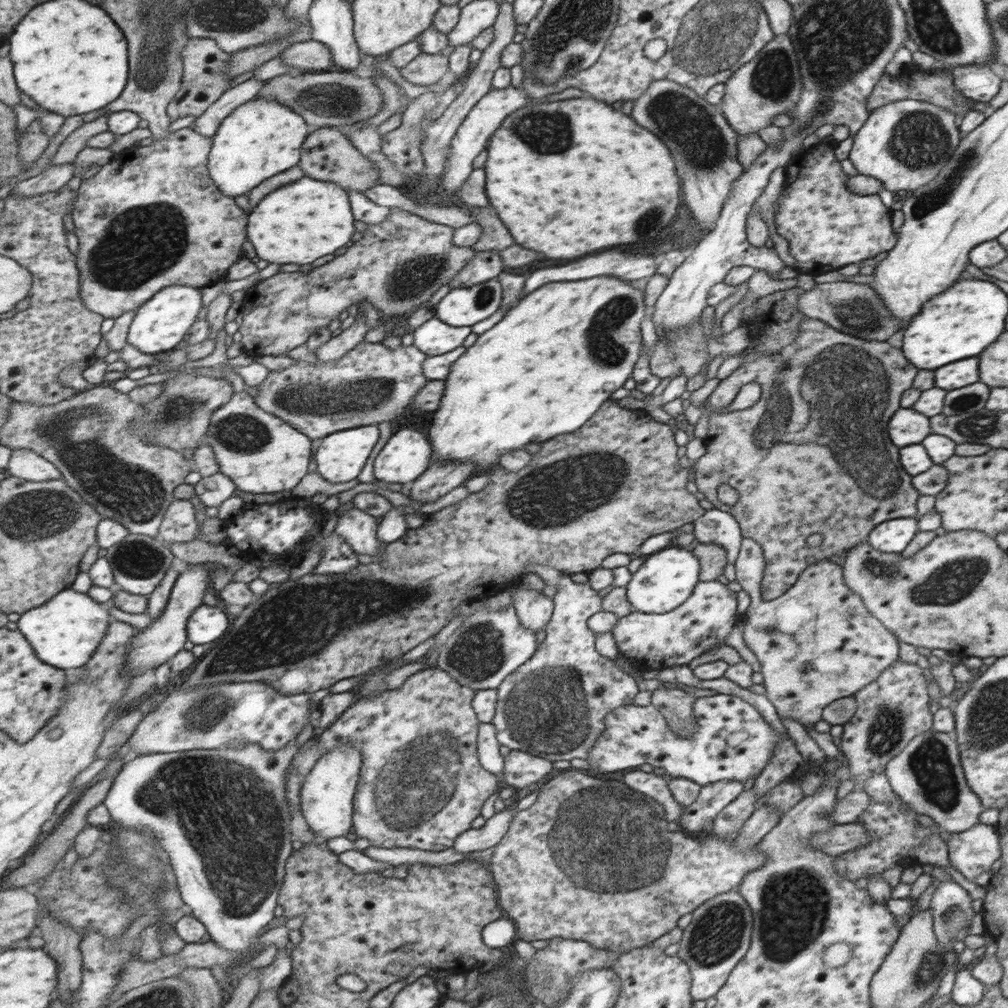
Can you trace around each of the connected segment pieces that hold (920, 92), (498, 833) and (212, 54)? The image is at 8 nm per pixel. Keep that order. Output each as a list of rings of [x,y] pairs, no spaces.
[[[939,64],[925,70],[913,65],[903,73],[897,74],[897,76],[881,76],[881,82],[876,84],[868,99],[865,100],[865,109],[871,112],[873,109],[883,107],[883,105],[910,99],[936,105],[945,109],[945,111],[949,111],[949,113],[953,113],[953,115],[964,116],[972,110],[974,102],[957,91],[952,83],[950,72],[950,68],[942,67]]]
[[[513,804],[499,812],[494,812],[484,823],[476,829],[468,829],[457,835],[453,848],[456,857],[463,857],[471,851],[485,850],[495,846],[500,838],[507,832],[509,823],[518,809]]]
[[[194,38],[187,42],[187,47],[183,49],[184,80],[178,95],[168,107],[169,117],[172,120],[193,116],[199,119],[221,96],[227,92],[239,78],[227,76],[229,73],[229,60],[231,53],[224,52],[211,38]]]

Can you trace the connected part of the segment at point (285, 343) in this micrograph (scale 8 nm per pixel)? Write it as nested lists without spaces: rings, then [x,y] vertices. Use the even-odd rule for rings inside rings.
[[[391,208],[389,214],[383,221],[374,224],[367,223],[366,229],[359,234],[359,239],[355,241],[357,244],[351,246],[349,252],[341,254],[341,256],[335,258],[333,262],[329,262],[329,264],[325,264],[325,266],[321,266],[321,268],[314,268],[313,270],[306,272],[277,272],[272,277],[259,282],[256,286],[251,286],[245,294],[240,310],[243,322],[239,326],[239,332],[241,334],[240,338],[243,351],[254,357],[267,356],[268,354],[271,356],[283,356],[289,354],[291,350],[295,350],[295,348],[299,348],[299,346],[306,344],[315,331],[327,328],[333,320],[339,318],[339,314],[341,314],[343,310],[351,308],[353,304],[358,304],[361,300],[365,300],[367,304],[371,304],[371,306],[379,312],[381,317],[385,315],[401,316],[403,314],[409,314],[409,311],[413,311],[424,303],[427,304],[429,298],[431,298],[431,294],[433,294],[437,288],[441,288],[441,286],[445,286],[445,284],[448,285],[450,280],[460,272],[460,268],[463,268],[465,264],[469,263],[470,260],[474,258],[474,254],[476,254],[471,247],[461,247],[454,244],[454,231],[455,229],[451,228],[449,225],[435,224],[433,221],[428,221],[420,216],[409,213],[406,209]]]

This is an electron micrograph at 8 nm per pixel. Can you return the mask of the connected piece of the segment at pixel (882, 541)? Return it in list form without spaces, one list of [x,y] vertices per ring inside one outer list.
[[[901,518],[885,521],[877,524],[869,532],[868,545],[883,553],[901,553],[915,536],[915,519]]]

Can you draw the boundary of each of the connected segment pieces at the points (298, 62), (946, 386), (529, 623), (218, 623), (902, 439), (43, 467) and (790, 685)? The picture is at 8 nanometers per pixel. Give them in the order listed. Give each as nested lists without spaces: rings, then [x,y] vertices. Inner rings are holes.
[[[309,40],[298,42],[287,48],[280,56],[287,66],[297,72],[321,72],[331,70],[335,63],[333,54],[327,44],[321,41]]]
[[[957,360],[957,364],[947,364],[935,370],[933,386],[941,390],[955,390],[977,382],[977,360]]]
[[[515,586],[515,594],[511,597],[511,604],[517,615],[517,620],[523,628],[533,630],[535,633],[543,628],[549,620],[553,603],[545,598],[539,591],[521,590]]]
[[[203,605],[197,608],[188,622],[188,637],[193,644],[211,644],[219,640],[232,626],[221,606]]]
[[[901,408],[888,420],[887,429],[890,440],[900,449],[923,442],[931,433],[931,420],[911,408]]]
[[[30,448],[13,449],[7,470],[11,475],[31,482],[45,482],[64,478],[56,464],[49,462]]]
[[[746,537],[741,540],[740,551],[737,554],[734,561],[735,566],[735,581],[743,592],[749,595],[751,602],[749,603],[746,611],[743,613],[743,630],[742,638],[749,648],[749,650],[755,655],[759,665],[761,665],[762,684],[765,688],[765,696],[769,699],[769,702],[775,707],[778,716],[793,719],[798,723],[801,723],[803,728],[807,724],[814,725],[818,720],[822,718],[822,712],[819,712],[821,708],[828,706],[829,702],[840,699],[841,697],[852,696],[860,688],[867,686],[880,675],[881,671],[885,671],[891,667],[893,660],[897,660],[897,640],[883,628],[883,625],[874,617],[868,609],[865,608],[864,602],[861,601],[861,597],[849,590],[848,586],[843,586],[843,580],[841,580],[841,566],[837,566],[830,559],[821,559],[817,563],[811,565],[811,567],[800,572],[800,576],[797,577],[796,583],[792,585],[782,596],[779,596],[776,600],[765,600],[763,602],[762,596],[759,596],[759,582],[761,582],[761,574],[763,574],[763,556],[761,556],[761,548],[759,543],[755,544],[752,538]]]

